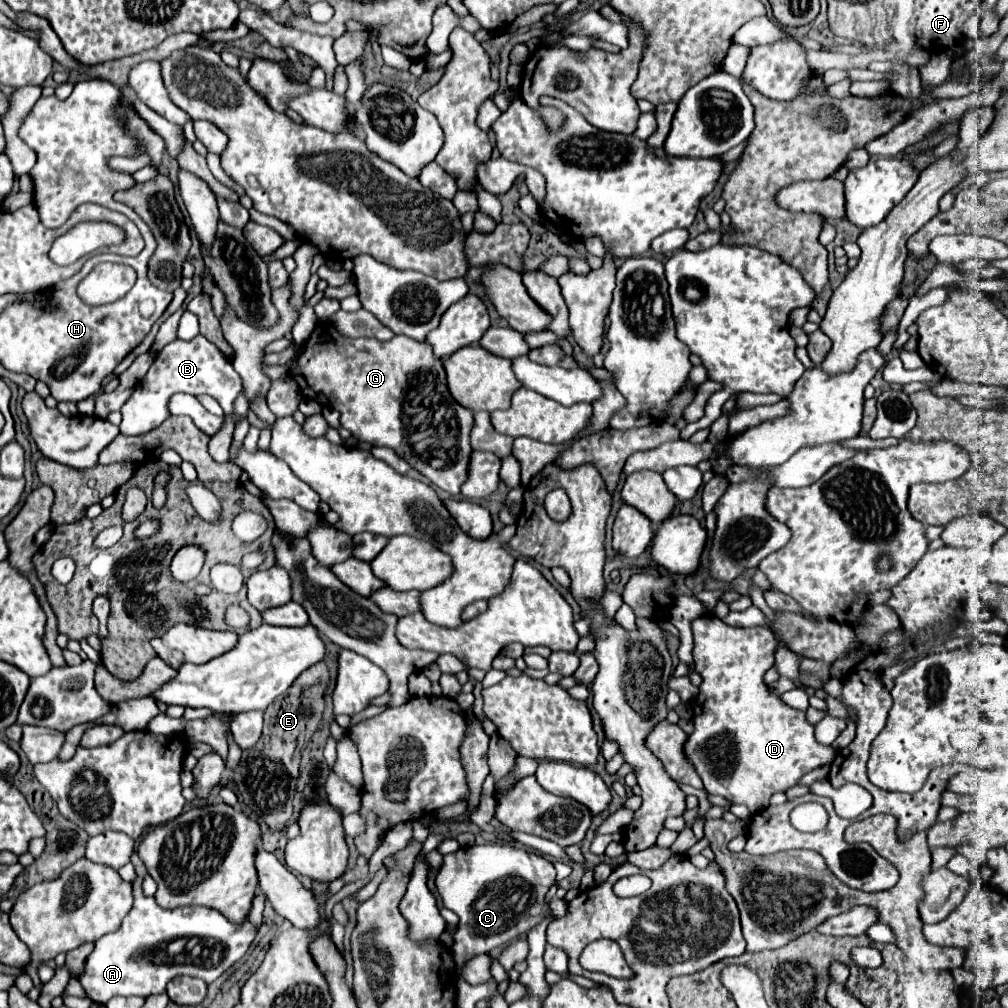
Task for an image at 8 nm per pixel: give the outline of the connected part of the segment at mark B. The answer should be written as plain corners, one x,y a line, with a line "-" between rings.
196,336
194,340
174,340
166,344
154,358
150,370
142,380
136,382
132,396
122,406
122,422
120,432
128,436
146,434
160,426
168,416
168,402
174,394
184,392
192,396
208,394
222,406
226,416
234,416
234,400
242,392
242,378
232,368
232,362
204,336

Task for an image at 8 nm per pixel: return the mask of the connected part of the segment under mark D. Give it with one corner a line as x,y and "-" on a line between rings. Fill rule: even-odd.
700,616
692,622
694,634
694,670
702,676
698,696
694,699
692,722
696,730
688,736
686,756
692,758
696,772
700,774
704,788
710,794
718,794
732,804
746,804
750,812
768,808
768,800
774,792
786,792
806,772
830,764
836,756
834,746
818,744
814,738
814,726
806,722
806,714
786,706
778,696
770,694
762,676
774,666
774,654
778,642
766,626
734,628
714,616

